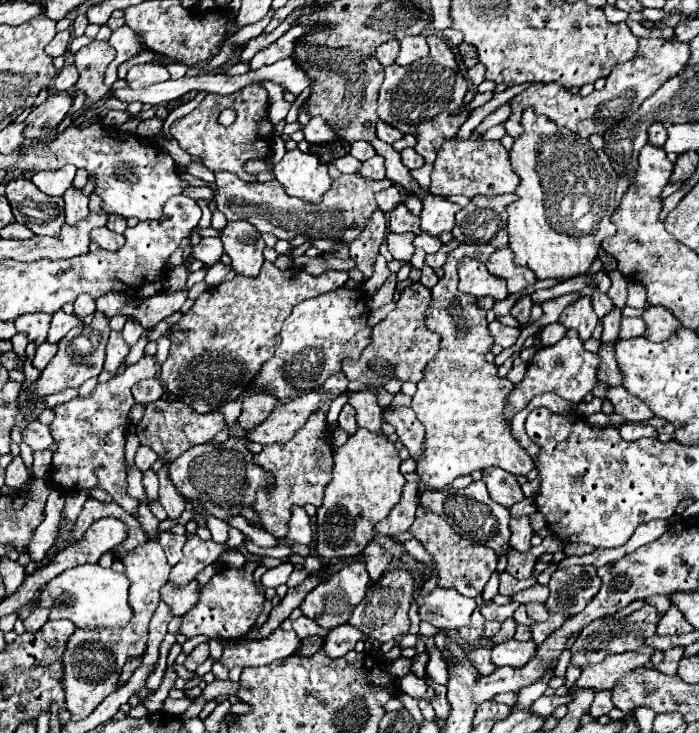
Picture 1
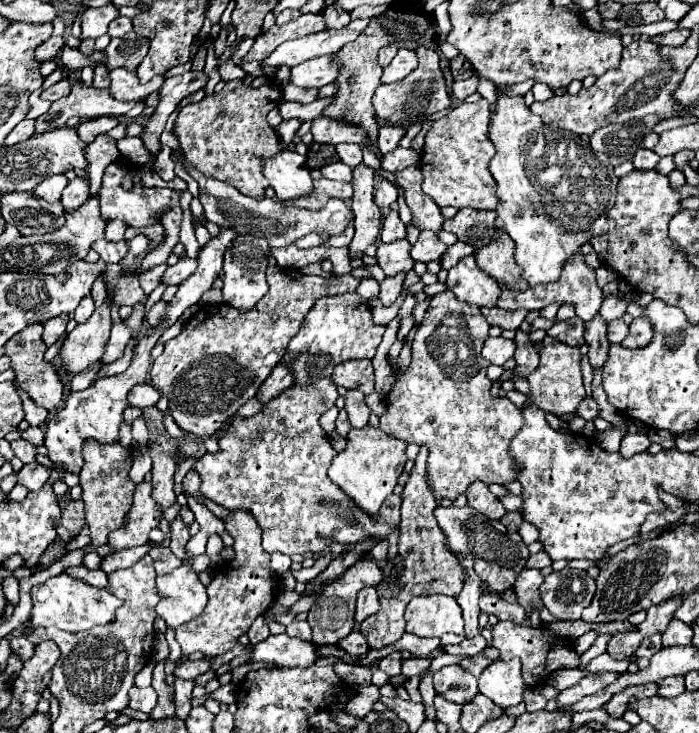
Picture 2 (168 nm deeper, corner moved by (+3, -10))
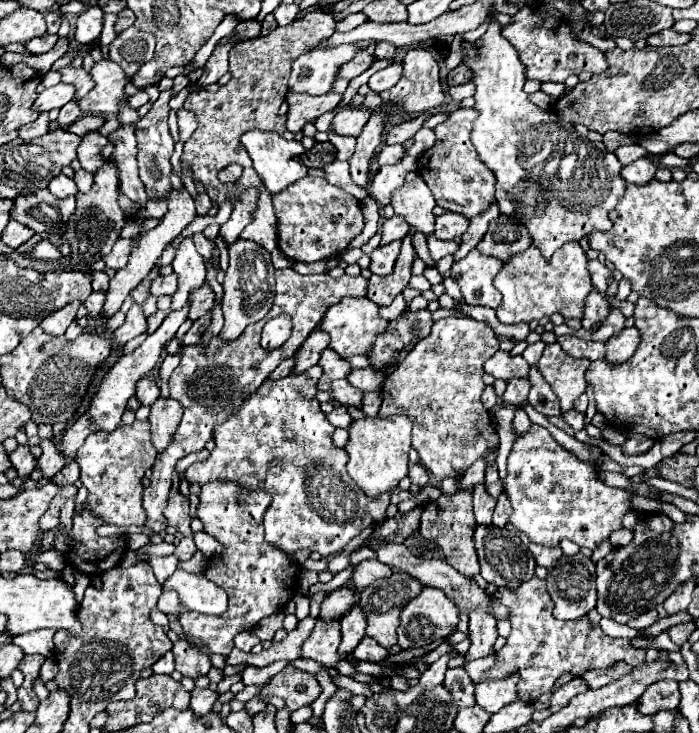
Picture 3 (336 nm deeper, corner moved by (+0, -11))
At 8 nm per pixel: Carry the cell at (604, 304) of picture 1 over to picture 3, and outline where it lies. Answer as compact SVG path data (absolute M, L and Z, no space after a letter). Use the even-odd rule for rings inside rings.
M578 242L564 244L556 250L550 262L544 260L538 248L530 246L526 252L512 256L508 264L502 266L494 286L502 294L502 304L498 306L496 316L504 324L530 322L532 318L540 320L542 316L552 316L554 312L560 312L564 318L582 320L584 300L588 298L588 292L594 290L592 278L588 276L588 256Z

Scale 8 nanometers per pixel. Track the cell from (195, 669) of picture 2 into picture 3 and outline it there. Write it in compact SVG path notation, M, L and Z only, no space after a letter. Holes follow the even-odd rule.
M178 640L174 646L172 646L172 652L174 652L174 660L176 660L176 670L182 674L182 676L188 676L188 678L200 678L204 674L208 674L210 670L210 658L208 654L204 652L198 652L196 648L192 648L188 642L184 640Z

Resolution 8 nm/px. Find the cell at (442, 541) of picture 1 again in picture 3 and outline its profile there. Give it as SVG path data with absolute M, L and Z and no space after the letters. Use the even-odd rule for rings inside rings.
M396 572L394 576L378 580L378 582L370 584L368 588L364 588L364 592L360 596L360 606L364 608L366 618L368 618L366 636L374 638L380 646L384 646L384 648L390 650L398 642L396 628L400 626L400 612L402 612L404 604L408 604L408 600L416 598L422 592L422 588L424 586L416 578L412 578L412 576L404 574L404 572Z

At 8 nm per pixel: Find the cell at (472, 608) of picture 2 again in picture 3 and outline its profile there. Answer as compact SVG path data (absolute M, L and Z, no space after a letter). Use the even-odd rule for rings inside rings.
M472 488L468 490L460 490L454 496L440 496L438 500L426 504L424 512L422 512L422 522L420 522L420 534L424 540L428 542L436 542L438 548L444 552L446 562L456 568L462 576L468 576L470 580L474 580L474 576L480 572L480 564L476 558L476 550L474 550L474 542L472 542L472 534L474 534L474 514L472 514Z

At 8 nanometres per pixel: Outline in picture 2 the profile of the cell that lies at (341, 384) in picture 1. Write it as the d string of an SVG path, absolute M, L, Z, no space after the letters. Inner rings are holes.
M323 377L309 385L293 385L285 389L281 395L271 399L265 409L261 409L253 417L239 417L235 415L229 425L221 431L219 437L219 451L207 453L201 461L193 465L193 471L201 477L199 493L211 499L213 503L225 509L251 509L253 517L257 519L263 531L263 549L267 553L323 553L329 549L329 541L353 545L361 539L369 537L387 537L391 531L399 527L399 509L401 497L389 495L377 517L371 517L357 509L353 499L345 495L333 481L327 479L329 461L337 455L331 447L327 433L319 425L319 417L335 405L339 397L337 387L329 377Z

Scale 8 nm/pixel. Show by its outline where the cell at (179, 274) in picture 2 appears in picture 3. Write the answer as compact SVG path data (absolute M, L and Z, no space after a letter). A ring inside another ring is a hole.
M170 274L170 276L158 276L156 280L152 280L152 288L150 292L154 296L162 296L162 294L174 294L178 290L178 274Z

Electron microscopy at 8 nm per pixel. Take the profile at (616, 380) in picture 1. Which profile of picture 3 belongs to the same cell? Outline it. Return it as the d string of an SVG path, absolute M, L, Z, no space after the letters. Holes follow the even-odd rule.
M592 292L586 298L586 308L584 308L584 320L582 320L582 328L594 332L596 324L602 324L608 316L608 300L600 294L600 292Z

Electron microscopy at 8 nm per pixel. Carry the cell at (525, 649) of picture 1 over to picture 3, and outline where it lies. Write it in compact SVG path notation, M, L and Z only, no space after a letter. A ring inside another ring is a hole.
M510 674L500 680L482 680L476 684L476 704L488 712L498 712L500 708L518 700L518 674Z

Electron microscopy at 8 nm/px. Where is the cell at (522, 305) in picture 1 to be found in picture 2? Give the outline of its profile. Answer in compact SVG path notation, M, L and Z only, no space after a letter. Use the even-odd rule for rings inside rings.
M517 331L517 337L515 337L515 343L517 343L517 351L515 351L515 369L513 369L513 375L511 379L515 377L527 377L531 375L537 365L539 365L539 353L535 351L533 343L529 341L529 335L523 335L521 331Z

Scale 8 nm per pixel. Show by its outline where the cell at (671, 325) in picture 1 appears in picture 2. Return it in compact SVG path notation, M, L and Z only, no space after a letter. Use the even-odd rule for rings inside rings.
M633 319L633 323L629 325L627 337L621 341L621 347L627 347L627 349L645 347L651 341L651 337L653 337L653 327L649 319Z

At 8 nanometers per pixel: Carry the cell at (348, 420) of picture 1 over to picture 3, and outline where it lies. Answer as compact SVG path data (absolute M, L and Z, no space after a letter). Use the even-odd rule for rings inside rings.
M336 406L336 408L328 414L328 420L330 420L336 428L348 428L348 426L352 424L352 418L350 418L346 406Z

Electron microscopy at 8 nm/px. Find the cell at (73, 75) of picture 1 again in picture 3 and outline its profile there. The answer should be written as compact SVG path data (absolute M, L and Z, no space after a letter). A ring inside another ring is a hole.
M60 82L60 84L52 86L52 88L46 88L46 90L36 98L34 108L36 108L38 112L48 112L48 110L52 110L52 108L62 108L64 104L68 104L68 102L72 100L72 96L74 96L74 88L72 88L70 84Z

